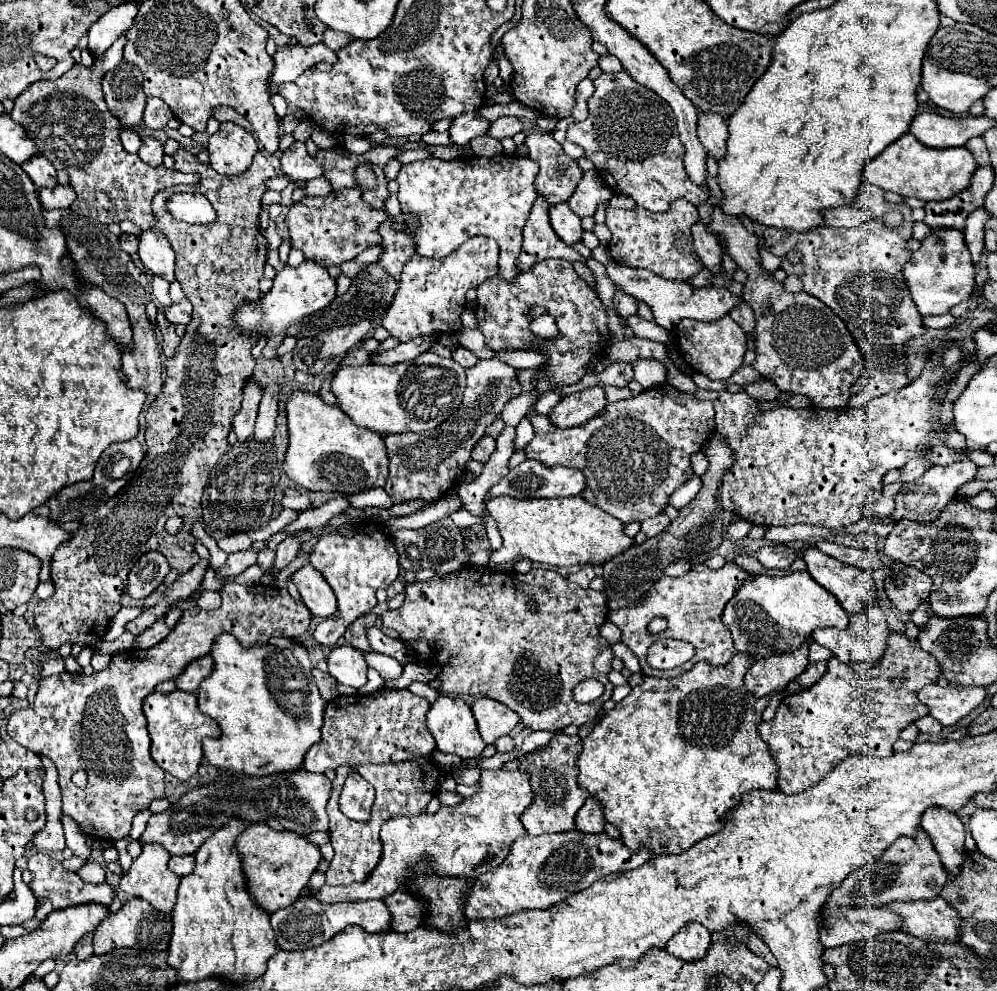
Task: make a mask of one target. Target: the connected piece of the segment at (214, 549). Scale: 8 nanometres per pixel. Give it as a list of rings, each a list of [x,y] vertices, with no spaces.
[[[202,534],[202,542],[204,542],[206,548],[210,550],[210,566],[212,566],[212,568],[222,566],[222,564],[224,564],[224,552],[218,548],[216,540],[212,540],[208,534]]]

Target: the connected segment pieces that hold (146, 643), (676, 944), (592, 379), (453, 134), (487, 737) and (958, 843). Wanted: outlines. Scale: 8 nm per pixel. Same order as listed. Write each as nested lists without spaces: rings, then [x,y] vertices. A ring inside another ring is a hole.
[[[160,620],[160,622],[156,622],[152,628],[148,628],[144,634],[140,634],[136,642],[138,642],[140,648],[146,650],[146,648],[152,648],[152,646],[156,646],[158,642],[162,642],[170,632],[172,632],[172,628],[168,628],[166,622]]]
[[[696,922],[684,926],[666,944],[668,954],[672,954],[684,962],[700,960],[708,952],[708,948],[710,948],[710,932],[702,924],[696,924]]]
[[[610,364],[600,374],[592,374],[592,376],[588,374],[588,376],[584,376],[578,384],[574,384],[574,388],[576,388],[576,392],[584,390],[588,386],[594,386],[594,384],[608,384],[608,386],[626,388],[630,380],[632,380],[632,366],[630,364]]]
[[[464,112],[454,118],[454,126],[450,128],[450,140],[454,144],[468,144],[476,136],[484,136],[492,122],[482,118],[478,112]]]
[[[476,700],[472,704],[472,712],[478,722],[480,736],[486,744],[494,744],[500,736],[508,734],[520,722],[518,714],[496,700]]]
[[[928,808],[922,816],[922,828],[940,854],[948,876],[956,876],[964,862],[964,824],[960,818],[944,808]]]

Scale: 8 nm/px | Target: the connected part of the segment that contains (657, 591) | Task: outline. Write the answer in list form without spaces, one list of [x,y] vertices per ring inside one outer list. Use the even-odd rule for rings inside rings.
[[[726,562],[726,566],[720,570],[712,570],[706,564],[698,564],[698,566],[692,566],[690,572],[686,572],[680,578],[662,578],[646,594],[644,604],[610,612],[608,620],[614,622],[622,630],[622,642],[638,656],[642,674],[646,674],[646,676],[660,676],[660,670],[650,668],[646,662],[648,646],[652,646],[652,642],[656,642],[660,638],[678,638],[678,640],[686,640],[686,642],[694,644],[694,648],[696,648],[694,660],[684,664],[682,668],[676,668],[678,674],[690,670],[698,662],[708,662],[712,666],[724,666],[730,662],[730,658],[736,654],[736,650],[734,650],[730,632],[720,622],[720,616],[722,616],[726,602],[736,594],[736,590],[748,576],[750,576],[750,572],[740,568],[736,562]],[[658,612],[660,612],[660,616],[668,616],[668,628],[662,634],[652,636],[652,634],[648,634],[646,626]]]

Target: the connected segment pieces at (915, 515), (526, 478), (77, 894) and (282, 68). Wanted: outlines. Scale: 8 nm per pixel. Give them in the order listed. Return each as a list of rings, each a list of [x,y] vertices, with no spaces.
[[[962,460],[962,462],[954,462],[950,466],[932,466],[924,472],[924,476],[920,476],[916,482],[910,484],[902,484],[900,492],[896,494],[894,502],[896,508],[892,512],[892,520],[914,520],[914,522],[932,522],[940,510],[944,510],[944,506],[956,498],[956,492],[960,486],[964,486],[966,482],[970,482],[976,474],[976,464],[972,460]]]
[[[524,460],[520,466],[512,468],[498,484],[494,484],[486,498],[484,506],[488,500],[496,496],[510,496],[510,498],[560,498],[560,496],[580,496],[582,490],[586,488],[586,478],[580,470],[568,468],[568,466],[546,466],[544,462],[538,460]]]
[[[36,852],[28,858],[28,870],[32,872],[32,882],[30,882],[30,890],[36,896],[36,918],[44,920],[50,912],[54,910],[62,910],[68,906],[76,906],[76,904],[88,904],[88,902],[100,902],[100,904],[110,904],[112,902],[112,886],[108,882],[102,884],[86,884],[80,880],[80,876],[76,872],[70,872],[62,866],[60,858],[48,856],[44,852]]]
[[[314,44],[308,48],[302,48],[302,46],[278,48],[274,54],[274,70],[272,70],[272,76],[268,78],[270,96],[276,94],[276,86],[296,80],[304,70],[316,66],[322,60],[330,64],[336,62],[336,54],[324,44]]]

